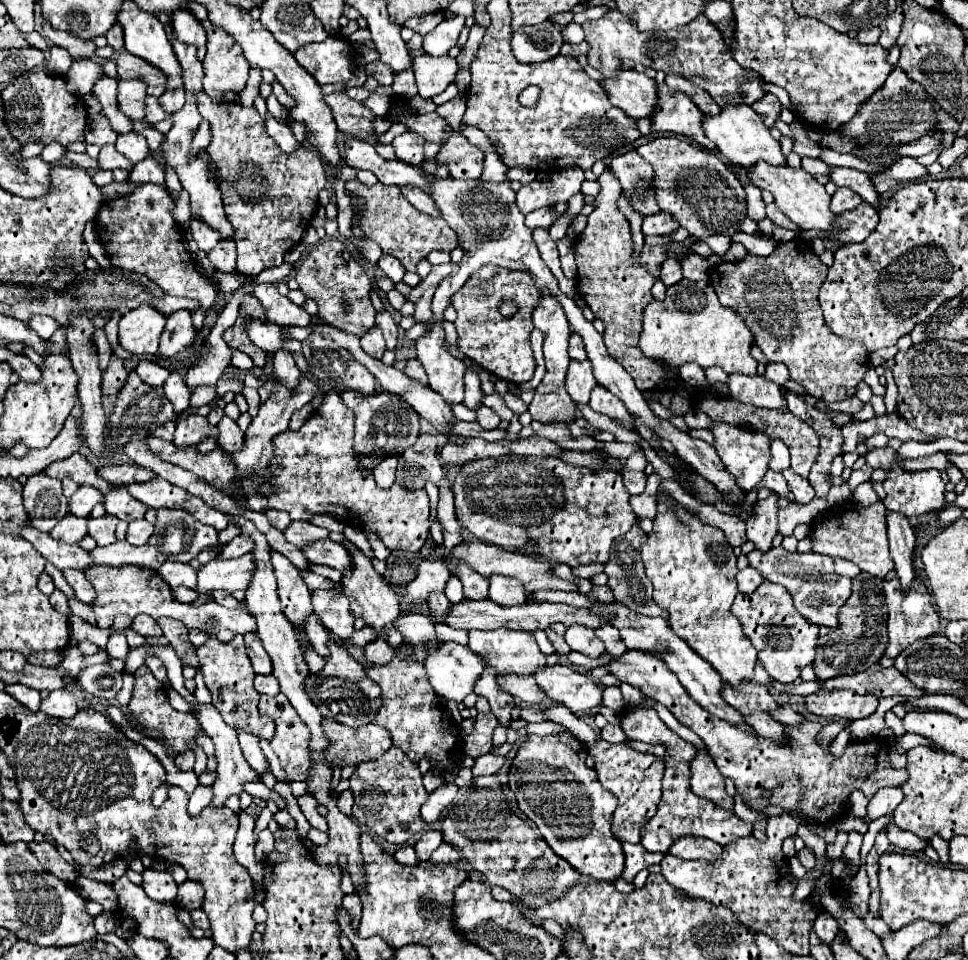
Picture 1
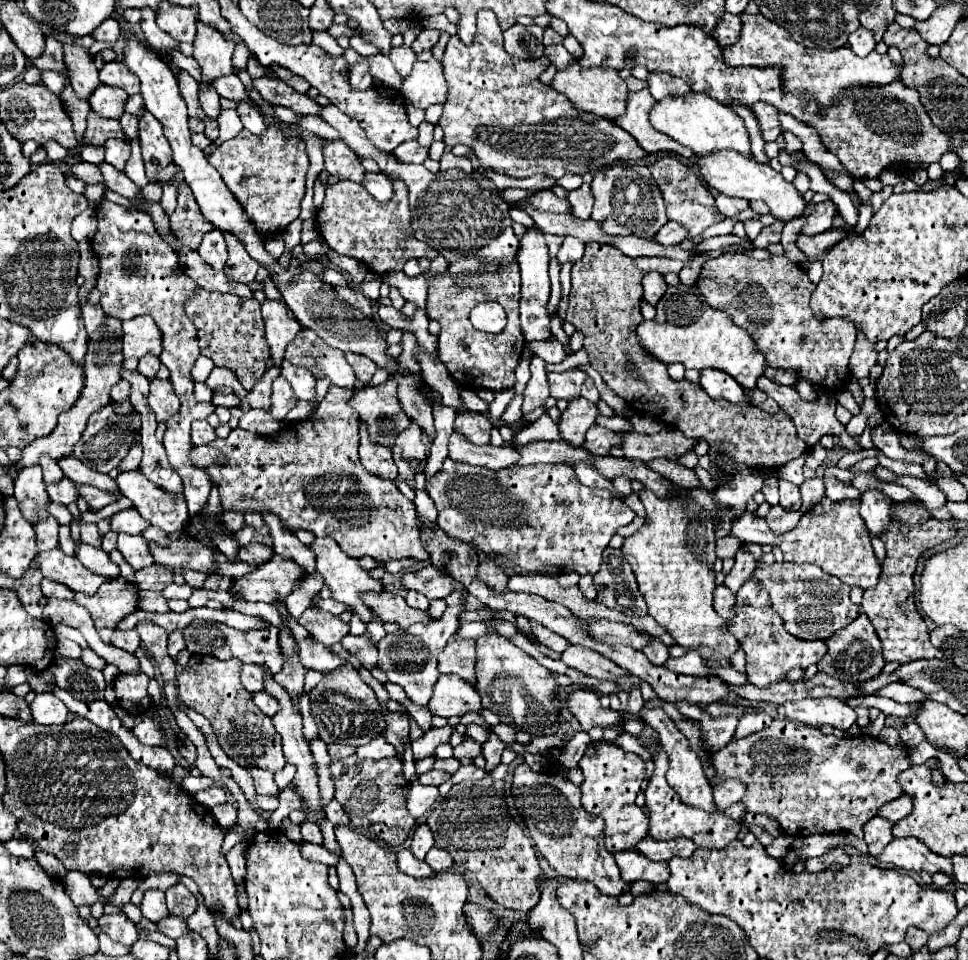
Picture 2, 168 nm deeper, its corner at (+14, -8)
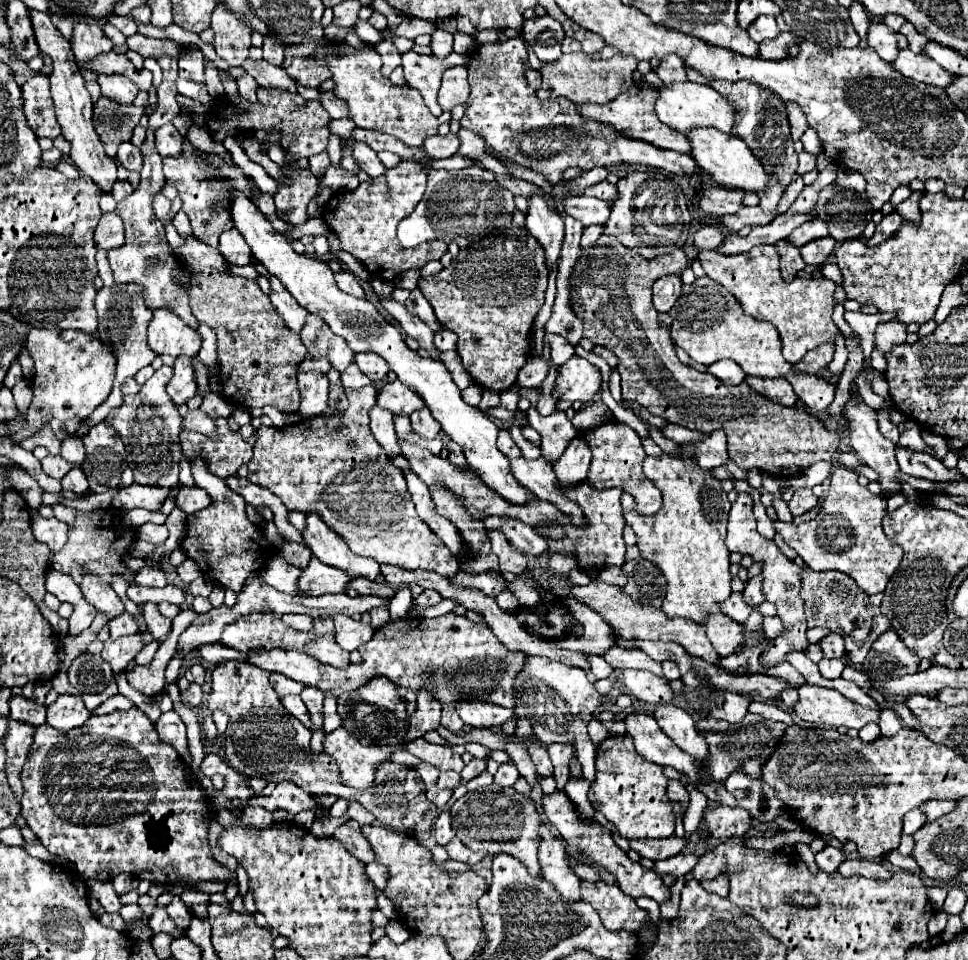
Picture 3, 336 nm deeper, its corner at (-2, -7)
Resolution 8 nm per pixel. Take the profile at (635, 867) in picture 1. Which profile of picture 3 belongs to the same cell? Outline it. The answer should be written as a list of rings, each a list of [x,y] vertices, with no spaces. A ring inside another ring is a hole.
[[[684,851],[684,853],[678,853],[670,859],[664,859],[664,861],[656,861],[654,863],[654,871],[664,877],[664,875],[672,875],[674,879],[682,879],[686,873],[692,871],[692,867],[696,865],[696,855]]]

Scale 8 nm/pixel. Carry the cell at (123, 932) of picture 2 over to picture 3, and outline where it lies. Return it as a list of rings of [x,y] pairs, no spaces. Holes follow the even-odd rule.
[[[124,905],[124,907],[120,909],[120,915],[122,915],[122,919],[124,919],[128,925],[134,923],[136,919],[142,919],[142,911],[140,911],[138,905]]]

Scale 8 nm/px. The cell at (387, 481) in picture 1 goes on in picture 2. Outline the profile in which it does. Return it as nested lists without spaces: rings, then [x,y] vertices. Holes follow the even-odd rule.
[[[364,424],[360,426],[360,462],[364,464],[364,468],[368,468],[368,472],[384,480],[396,480],[398,476],[390,448],[372,442]]]

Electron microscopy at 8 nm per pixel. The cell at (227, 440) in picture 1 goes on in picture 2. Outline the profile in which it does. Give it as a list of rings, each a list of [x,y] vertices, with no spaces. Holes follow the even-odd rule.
[[[196,420],[196,422],[192,422],[192,442],[194,442],[196,446],[200,446],[200,444],[210,444],[214,438],[216,438],[214,428],[212,428],[206,420]]]

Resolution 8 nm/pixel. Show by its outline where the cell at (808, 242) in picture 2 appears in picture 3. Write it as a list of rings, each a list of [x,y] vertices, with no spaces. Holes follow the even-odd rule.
[[[832,237],[814,239],[812,243],[806,243],[804,247],[800,247],[800,255],[808,265],[822,265],[832,255],[836,245],[838,245],[838,241]]]

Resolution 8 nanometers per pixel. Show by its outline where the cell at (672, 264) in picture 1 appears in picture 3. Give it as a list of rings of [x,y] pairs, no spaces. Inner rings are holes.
[[[664,275],[660,279],[656,279],[656,283],[652,285],[652,303],[656,307],[656,311],[670,311],[672,305],[676,303],[676,299],[680,297],[680,275]]]

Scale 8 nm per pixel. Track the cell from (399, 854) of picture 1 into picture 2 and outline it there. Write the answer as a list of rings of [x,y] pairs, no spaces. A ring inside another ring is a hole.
[[[400,850],[400,852],[398,852],[398,864],[400,864],[400,870],[404,870],[404,874],[416,876],[416,878],[426,878],[426,876],[436,874],[436,872],[426,864],[426,860],[418,860],[410,850]]]

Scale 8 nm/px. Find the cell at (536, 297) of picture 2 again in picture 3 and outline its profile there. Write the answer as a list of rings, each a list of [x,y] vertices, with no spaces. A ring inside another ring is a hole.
[[[534,195],[530,197],[530,207],[526,213],[526,229],[542,245],[548,271],[552,271],[560,259],[564,243],[564,219],[554,209],[550,209],[542,197]]]

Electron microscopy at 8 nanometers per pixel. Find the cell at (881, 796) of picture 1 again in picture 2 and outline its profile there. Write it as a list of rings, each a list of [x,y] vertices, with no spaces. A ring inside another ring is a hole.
[[[904,794],[904,796],[900,796],[900,798],[892,800],[892,804],[886,804],[886,808],[882,808],[882,810],[880,810],[880,814],[882,814],[882,816],[888,816],[888,820],[896,822],[896,820],[906,818],[906,816],[912,812],[912,808],[914,808],[912,796]]]

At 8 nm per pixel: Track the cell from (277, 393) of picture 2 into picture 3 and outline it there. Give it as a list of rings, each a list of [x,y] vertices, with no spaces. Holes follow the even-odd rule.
[[[298,373],[300,415],[304,419],[322,415],[328,409],[328,379],[324,373]]]

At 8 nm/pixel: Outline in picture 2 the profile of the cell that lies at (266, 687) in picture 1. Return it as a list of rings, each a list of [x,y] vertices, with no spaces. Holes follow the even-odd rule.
[[[256,692],[256,694],[252,694],[252,698],[254,698],[254,704],[256,704],[266,716],[274,716],[274,714],[280,710],[278,700],[276,700],[274,696],[270,696],[268,692]]]

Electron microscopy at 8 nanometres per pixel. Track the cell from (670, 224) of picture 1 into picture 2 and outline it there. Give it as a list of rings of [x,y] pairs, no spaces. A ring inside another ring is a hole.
[[[668,222],[668,224],[664,224],[664,228],[656,234],[656,240],[658,240],[660,244],[664,244],[664,246],[680,244],[680,242],[684,242],[686,238],[688,238],[688,230],[686,230],[682,224],[678,224],[678,222]]]

